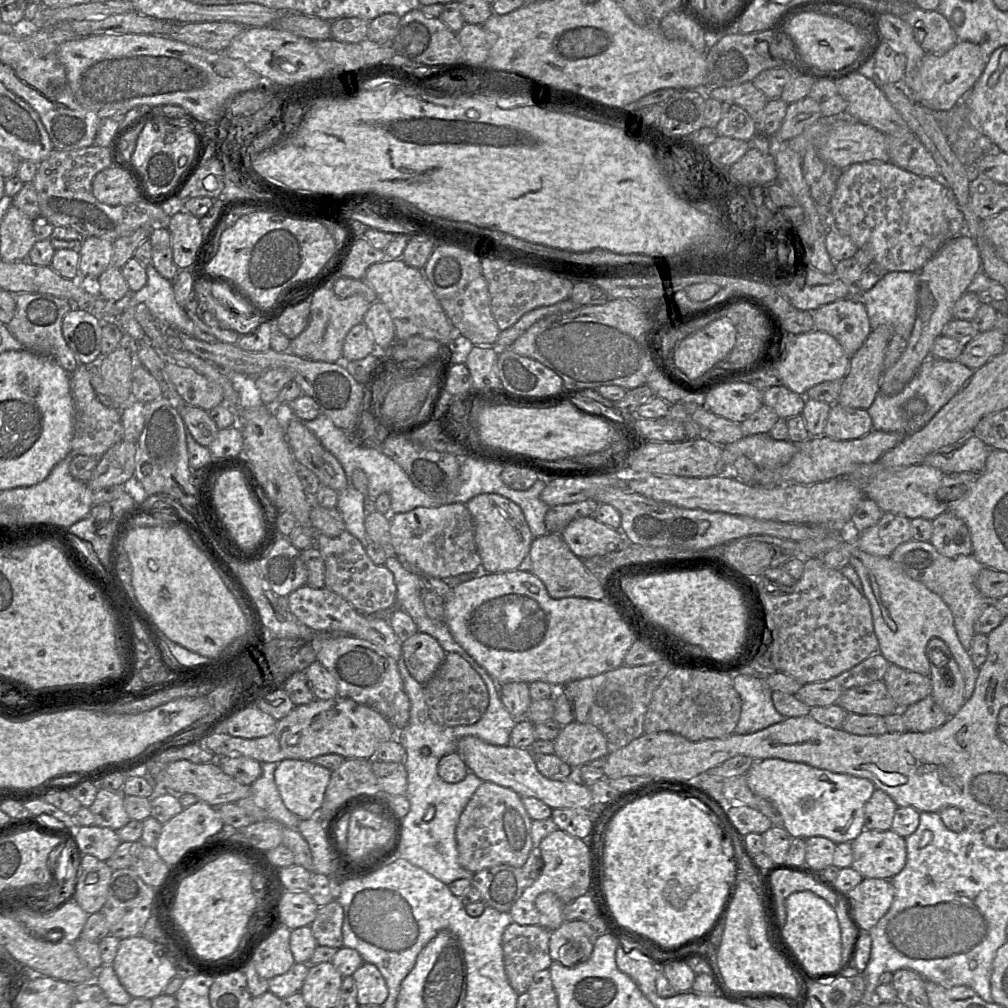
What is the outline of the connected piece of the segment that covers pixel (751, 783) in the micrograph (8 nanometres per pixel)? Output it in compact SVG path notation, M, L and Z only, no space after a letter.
M780 758L755 761L745 775L750 790L754 794L770 800L776 807L783 819L783 827L791 836L803 839L823 836L836 844L851 843L864 830L864 807L876 789L873 782L866 778L835 773Z

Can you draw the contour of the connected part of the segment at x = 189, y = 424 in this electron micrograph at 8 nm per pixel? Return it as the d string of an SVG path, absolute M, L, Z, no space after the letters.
M185 404L179 408L179 414L186 430L195 441L202 446L208 447L219 431L215 422L209 417L208 412L199 407Z

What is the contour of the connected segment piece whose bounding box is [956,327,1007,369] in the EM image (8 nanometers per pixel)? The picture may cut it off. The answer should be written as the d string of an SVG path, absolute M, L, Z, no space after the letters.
M996 327L978 333L965 342L962 353L956 360L969 368L978 369L1004 350L1006 336Z

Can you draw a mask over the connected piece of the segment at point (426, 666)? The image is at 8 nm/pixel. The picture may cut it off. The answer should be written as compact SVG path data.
M417 632L402 642L402 656L410 674L422 685L437 673L447 652L429 634Z

